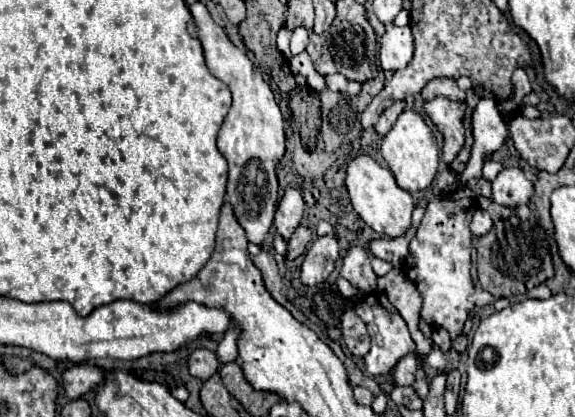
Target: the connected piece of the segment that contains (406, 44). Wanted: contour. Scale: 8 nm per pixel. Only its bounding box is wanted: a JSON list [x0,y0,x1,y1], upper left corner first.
[381,25,413,71]

